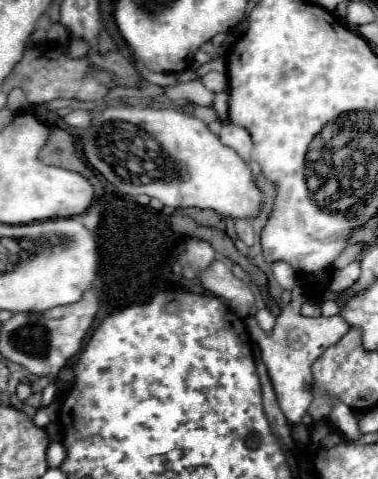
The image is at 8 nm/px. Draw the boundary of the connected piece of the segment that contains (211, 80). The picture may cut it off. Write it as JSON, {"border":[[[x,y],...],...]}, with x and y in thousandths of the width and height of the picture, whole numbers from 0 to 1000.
{"border":[[[553,150],[553,154],[542,154],[542,159],[532,163],[532,171],[537,171],[537,180],[553,184],[558,192],[590,192],[595,180],[601,180],[601,159],[585,154],[585,150]]]}

